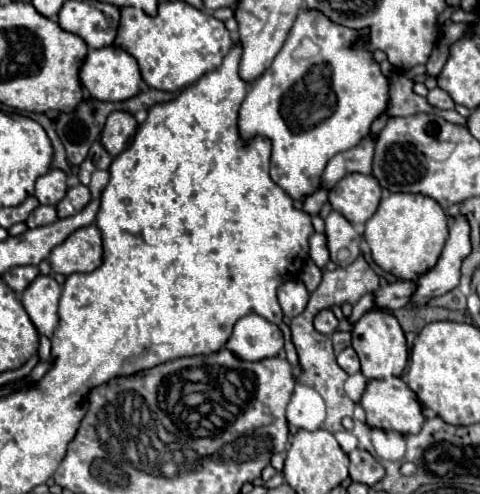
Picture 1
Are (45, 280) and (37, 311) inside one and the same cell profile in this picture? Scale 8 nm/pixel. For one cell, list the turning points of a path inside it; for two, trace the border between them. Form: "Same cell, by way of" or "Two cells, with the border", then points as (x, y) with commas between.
Same cell, by way of (40, 292)

